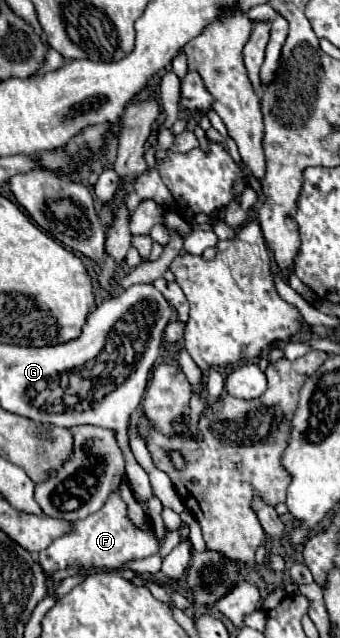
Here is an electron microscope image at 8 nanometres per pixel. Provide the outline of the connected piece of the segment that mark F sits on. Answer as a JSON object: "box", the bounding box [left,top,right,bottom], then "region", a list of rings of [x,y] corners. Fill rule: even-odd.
{"box":[39,491,161,571],"region":[[[115,491],[109,495],[103,509],[87,519],[73,521],[71,531],[53,539],[53,543],[39,553],[39,565],[45,571],[65,569],[73,565],[97,565],[97,567],[121,567],[123,561],[143,559],[159,553],[161,541],[153,529],[153,521],[145,519],[145,527],[137,527],[127,513],[127,503],[121,499],[121,493]]]}

